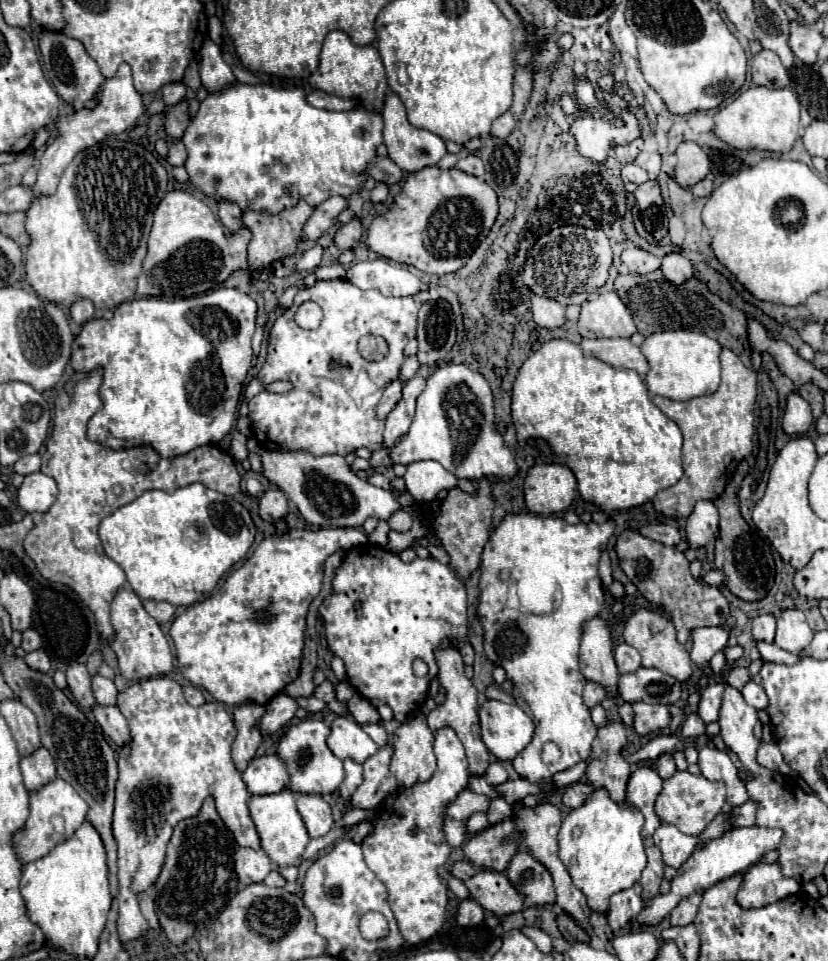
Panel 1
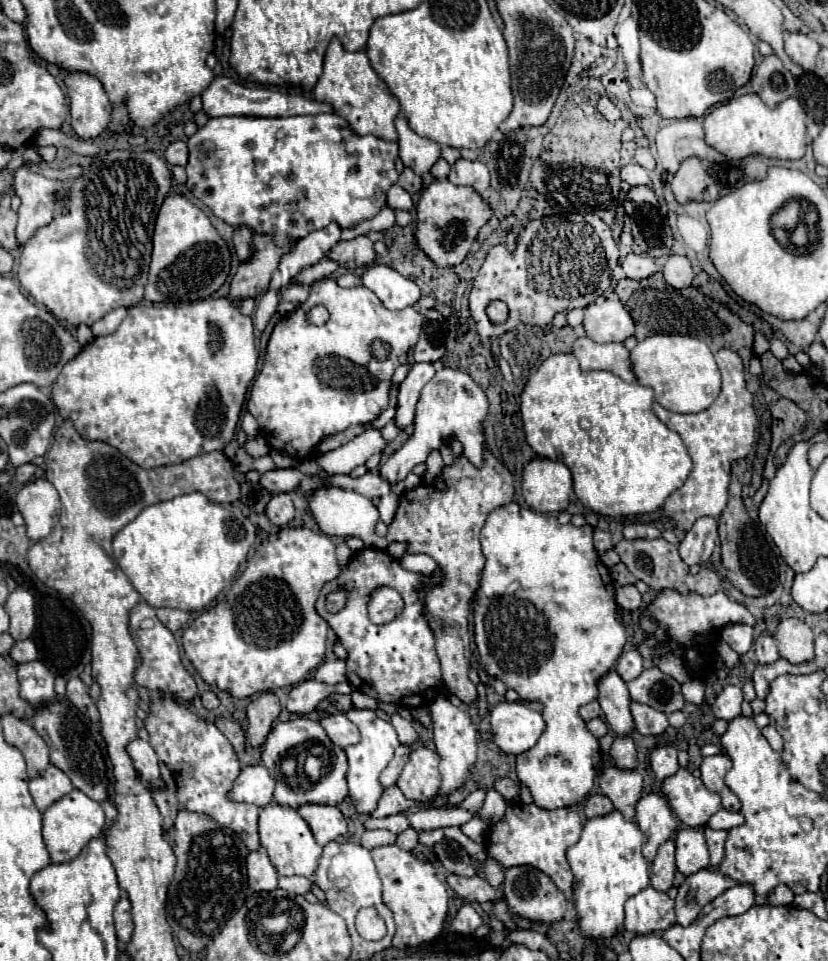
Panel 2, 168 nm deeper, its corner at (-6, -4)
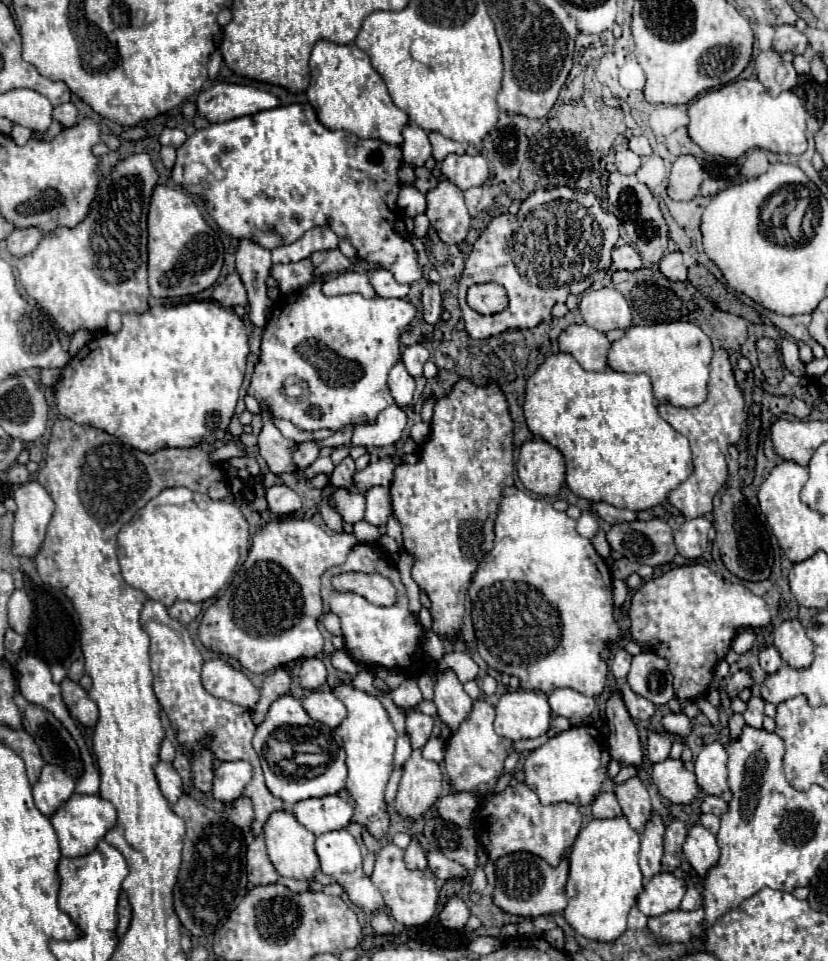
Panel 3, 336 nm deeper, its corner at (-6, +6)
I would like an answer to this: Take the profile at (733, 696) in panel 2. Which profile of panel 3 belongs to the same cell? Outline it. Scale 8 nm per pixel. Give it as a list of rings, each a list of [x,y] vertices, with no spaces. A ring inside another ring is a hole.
[[[738,669],[736,673],[732,673],[732,675],[728,677],[728,687],[726,687],[726,691],[728,691],[730,699],[736,699],[736,697],[738,697],[738,693],[740,693],[742,689],[750,689],[752,685],[754,685],[752,675],[750,675],[748,671]]]

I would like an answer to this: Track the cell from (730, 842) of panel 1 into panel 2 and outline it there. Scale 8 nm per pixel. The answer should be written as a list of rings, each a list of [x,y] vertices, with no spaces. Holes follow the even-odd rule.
[[[706,827],[704,829],[706,835],[706,843],[708,843],[708,851],[710,851],[710,869],[718,869],[726,857],[726,839],[728,839],[728,831],[716,833],[714,829]]]

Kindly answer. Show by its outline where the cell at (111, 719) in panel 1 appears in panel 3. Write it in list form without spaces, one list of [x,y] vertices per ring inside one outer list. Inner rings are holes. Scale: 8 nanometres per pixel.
[[[160,763],[156,767],[156,777],[158,777],[158,783],[160,783],[162,795],[168,799],[170,805],[174,805],[184,793],[182,779],[180,779],[178,771],[172,765],[168,765],[168,763]]]

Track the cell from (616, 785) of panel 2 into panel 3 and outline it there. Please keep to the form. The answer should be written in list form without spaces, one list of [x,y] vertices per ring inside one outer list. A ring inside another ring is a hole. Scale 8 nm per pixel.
[[[638,777],[628,779],[622,785],[616,785],[616,797],[624,811],[624,817],[628,819],[630,827],[636,833],[644,831],[644,825],[648,823],[652,811],[650,811],[650,797],[646,787]]]

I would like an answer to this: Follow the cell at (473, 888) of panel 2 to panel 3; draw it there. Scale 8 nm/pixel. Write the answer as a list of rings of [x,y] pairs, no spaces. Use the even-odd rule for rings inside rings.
[[[426,851],[426,859],[428,859],[428,871],[442,881],[454,879],[454,877],[460,879],[468,873],[460,863],[444,857],[440,851]]]

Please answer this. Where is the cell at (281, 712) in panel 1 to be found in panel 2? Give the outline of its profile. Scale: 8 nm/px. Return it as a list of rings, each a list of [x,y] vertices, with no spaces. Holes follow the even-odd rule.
[[[306,679],[302,683],[298,683],[292,691],[290,697],[286,701],[286,709],[294,715],[306,715],[312,713],[316,709],[316,705],[326,699],[330,693],[352,693],[352,687],[348,681],[340,683],[340,685],[326,685],[314,679]]]

